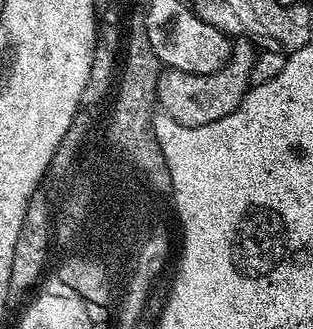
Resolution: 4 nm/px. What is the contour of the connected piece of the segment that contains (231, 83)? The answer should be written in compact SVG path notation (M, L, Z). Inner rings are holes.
M253 47L249 50L234 48L229 54L229 62L219 71L207 75L162 68L155 98L160 112L166 113L183 127L203 127L207 118L213 121L223 119L223 115L231 115L251 88L251 67L255 67L257 54L258 50ZM201 105L207 105L208 114Z

